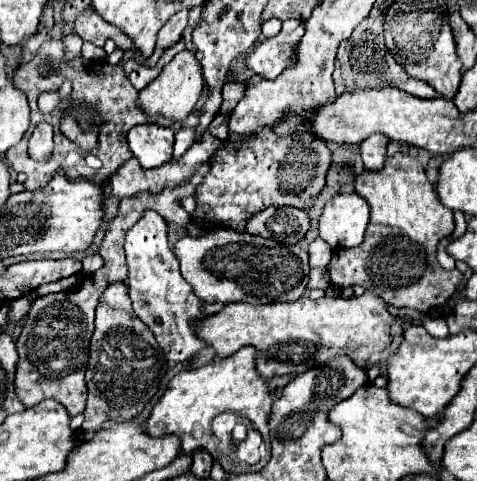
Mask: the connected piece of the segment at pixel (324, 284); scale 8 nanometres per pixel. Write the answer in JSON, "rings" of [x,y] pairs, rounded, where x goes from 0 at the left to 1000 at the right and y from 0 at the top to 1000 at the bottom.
{"rings":[[[652,559],[648,568],[648,593],[644,601],[686,601],[694,593],[694,580],[690,580],[690,568],[686,559]]]}

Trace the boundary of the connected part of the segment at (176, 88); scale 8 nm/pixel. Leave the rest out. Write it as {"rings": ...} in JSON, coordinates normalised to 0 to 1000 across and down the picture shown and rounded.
{"rings":[[[379,106],[363,119],[363,127],[354,135],[346,135],[338,143],[338,152],[300,189],[291,189],[291,218],[300,218],[300,231],[317,247],[329,247],[333,239],[342,239],[354,252],[375,256],[409,227],[409,214],[417,210],[426,177],[430,177],[426,139],[421,139],[421,127],[413,119],[413,110]]]}

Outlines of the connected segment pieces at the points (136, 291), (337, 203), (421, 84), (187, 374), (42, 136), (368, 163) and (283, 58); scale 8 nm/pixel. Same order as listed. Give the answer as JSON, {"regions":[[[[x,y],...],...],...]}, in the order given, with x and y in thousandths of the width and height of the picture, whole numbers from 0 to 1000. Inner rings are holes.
{"regions":[[[[304,439],[304,447],[266,480],[262,493],[266,530],[266,601],[279,626],[283,655],[300,663],[321,684],[329,713],[338,717],[350,751],[396,751],[409,734],[434,721],[430,705],[409,692],[409,672],[463,647],[468,630],[426,630],[384,580],[375,563],[375,543],[350,505],[350,468],[342,451],[325,439]]],[[[711,401],[690,414],[669,455],[669,493],[698,518],[748,514],[774,459],[774,422],[748,401]]],[[[853,164],[849,173],[836,173],[832,181],[878,202],[878,206],[912,206],[916,202],[916,189],[908,181],[899,181],[891,168],[878,168],[878,164]]],[[[509,721],[493,738],[455,746],[417,767],[392,767],[371,775],[333,838],[321,846],[308,871],[308,900],[333,904],[375,904],[379,942],[405,942],[409,933],[434,933],[447,950],[455,942],[455,909],[442,896],[442,875],[468,854],[488,854],[514,863],[551,904],[551,917],[566,925],[564,863],[572,846],[572,821],[560,796],[547,788],[539,759],[539,726]]],[[[86,252],[73,272],[65,277],[61,289],[61,322],[65,328],[80,337],[96,337],[105,331],[111,308],[111,260]]],[[[778,281],[757,297],[757,326],[769,356],[795,356],[811,331],[811,297],[807,281]]],[[[623,40],[593,44],[593,60],[585,73],[556,81],[539,94],[539,110],[547,114],[522,114],[518,139],[530,143],[539,156],[551,156],[556,164],[577,164],[597,139],[610,135],[618,98],[627,81],[639,69],[639,48]]]]}

